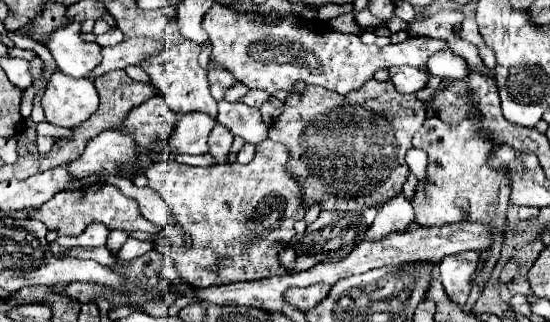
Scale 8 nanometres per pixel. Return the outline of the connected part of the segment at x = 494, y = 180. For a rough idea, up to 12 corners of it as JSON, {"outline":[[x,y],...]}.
{"outline":[[431,116],[413,136],[427,178],[419,226],[489,222],[493,242],[469,284],[485,288],[507,226],[509,180],[487,166],[475,120]]}

